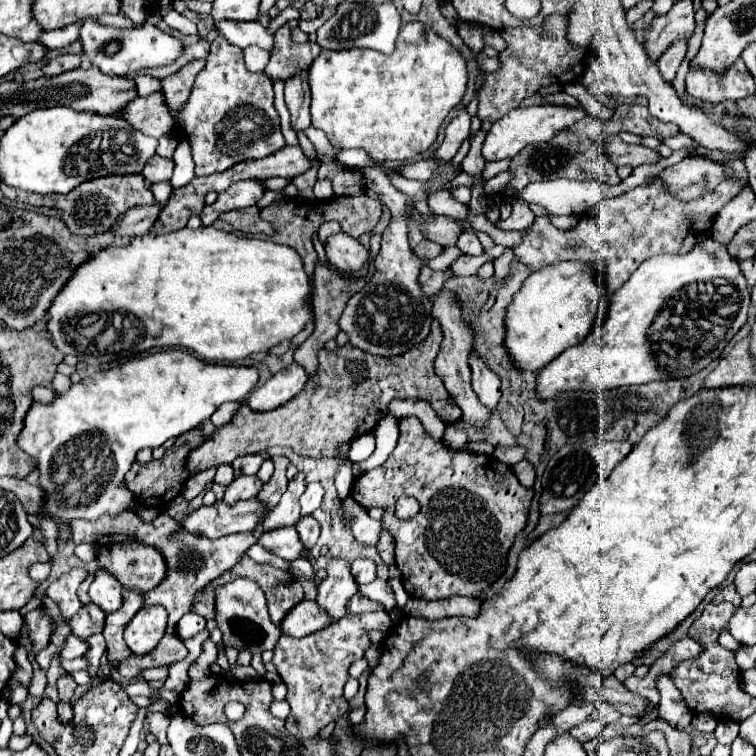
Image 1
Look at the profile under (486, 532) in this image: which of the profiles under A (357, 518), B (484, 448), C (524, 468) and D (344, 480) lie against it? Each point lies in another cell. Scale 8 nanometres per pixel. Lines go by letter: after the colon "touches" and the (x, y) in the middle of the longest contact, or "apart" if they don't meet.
A: touches (358, 503)
B: touches (477, 453)
C: touches (518, 479)
D: touches (352, 487)

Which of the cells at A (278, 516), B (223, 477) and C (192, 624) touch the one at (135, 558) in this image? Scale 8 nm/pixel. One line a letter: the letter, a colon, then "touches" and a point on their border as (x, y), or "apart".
A: touches (148, 546)
B: apart
C: apart

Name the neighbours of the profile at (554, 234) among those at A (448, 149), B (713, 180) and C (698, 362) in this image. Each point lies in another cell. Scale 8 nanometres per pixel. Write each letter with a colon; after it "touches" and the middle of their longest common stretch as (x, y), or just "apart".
A: apart
B: touches (695, 196)
C: touches (652, 257)

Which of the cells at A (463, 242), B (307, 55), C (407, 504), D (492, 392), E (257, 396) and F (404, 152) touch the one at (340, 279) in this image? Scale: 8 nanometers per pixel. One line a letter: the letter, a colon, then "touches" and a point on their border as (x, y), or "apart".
A: apart
B: apart
C: apart
D: apart
E: touches (302, 366)
F: apart

